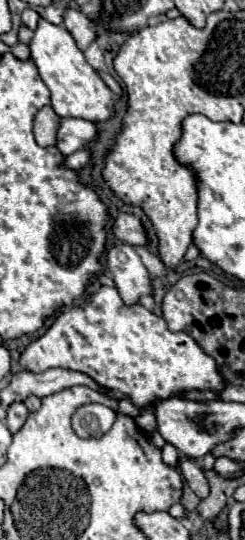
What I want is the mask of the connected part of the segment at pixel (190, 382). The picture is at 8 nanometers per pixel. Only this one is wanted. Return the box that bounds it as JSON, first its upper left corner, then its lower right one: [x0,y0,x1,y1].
[20,286,226,404]

